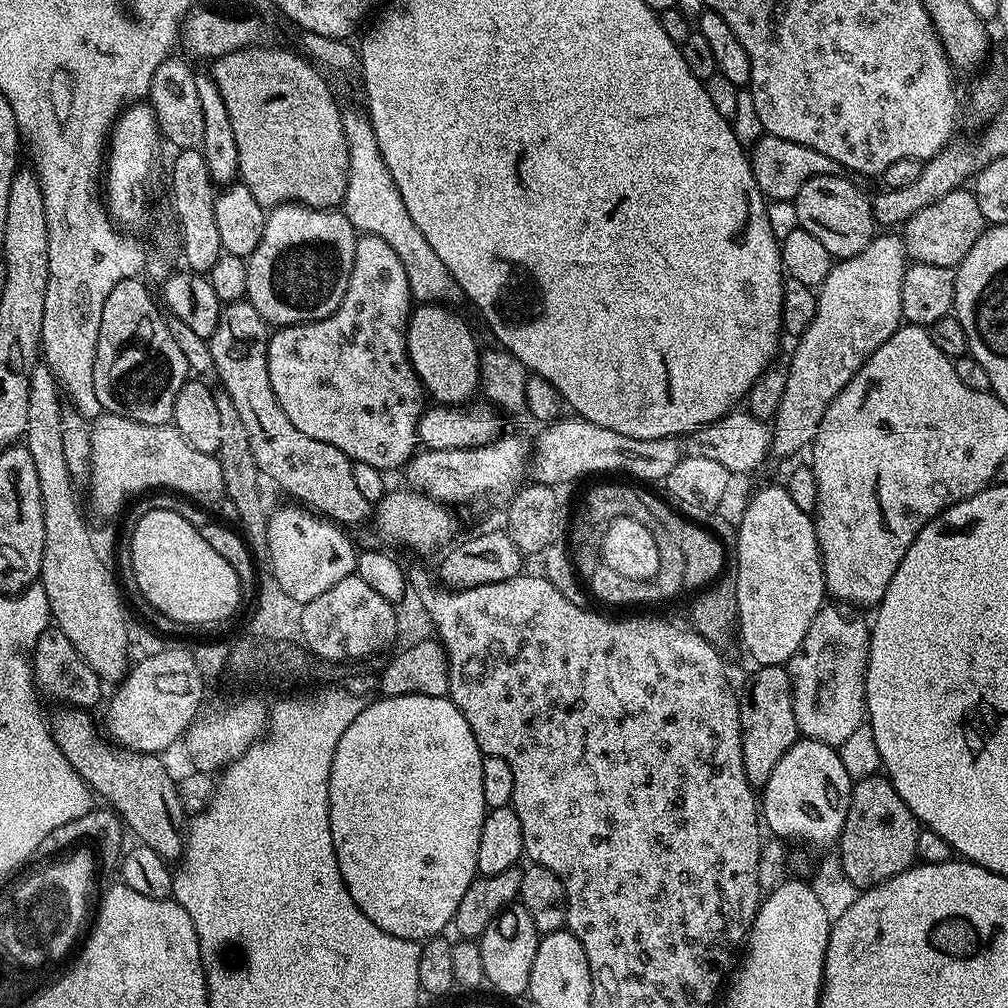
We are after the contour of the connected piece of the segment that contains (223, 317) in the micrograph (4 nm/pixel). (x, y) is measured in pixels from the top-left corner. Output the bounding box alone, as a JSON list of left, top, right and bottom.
[208,298,374,526]

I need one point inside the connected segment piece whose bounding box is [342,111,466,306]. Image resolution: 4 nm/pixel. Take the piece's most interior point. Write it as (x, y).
(372, 204)

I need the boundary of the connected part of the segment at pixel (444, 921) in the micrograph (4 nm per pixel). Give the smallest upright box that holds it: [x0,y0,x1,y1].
[328,696,486,942]

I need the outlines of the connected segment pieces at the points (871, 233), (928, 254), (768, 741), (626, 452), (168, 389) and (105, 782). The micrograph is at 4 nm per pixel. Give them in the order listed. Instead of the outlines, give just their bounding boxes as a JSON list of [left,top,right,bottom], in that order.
[[795,176,878,260],[902,190,986,269],[740,664,798,786],[534,414,686,486],[94,278,190,424],[50,711,186,861]]

